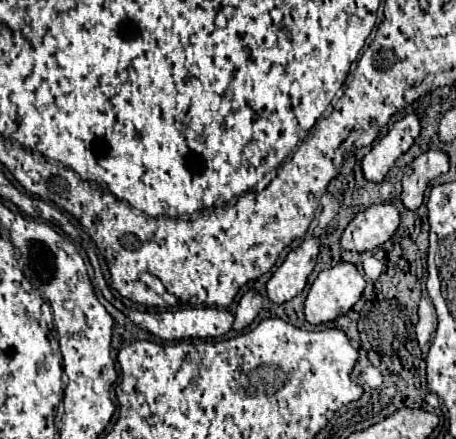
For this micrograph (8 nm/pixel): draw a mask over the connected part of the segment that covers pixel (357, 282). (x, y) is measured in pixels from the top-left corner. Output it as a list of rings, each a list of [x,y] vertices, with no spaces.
[[[342,262],[316,276],[304,300],[310,324],[326,324],[346,314],[362,296],[366,282],[354,264]]]

